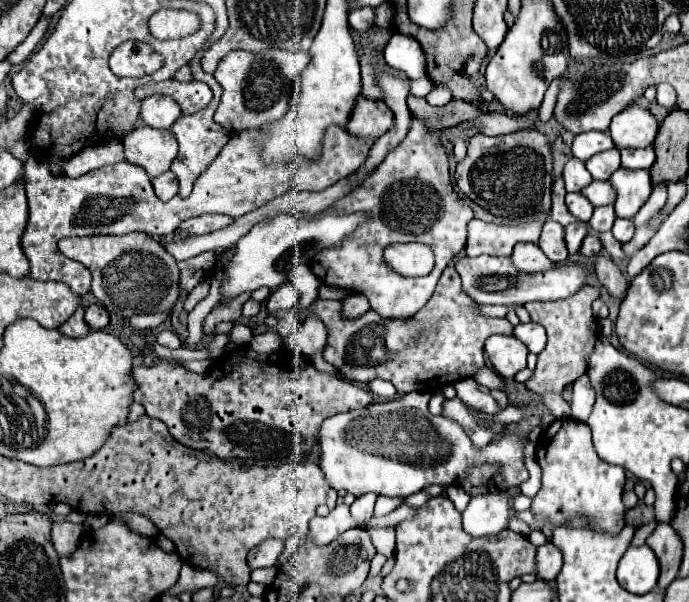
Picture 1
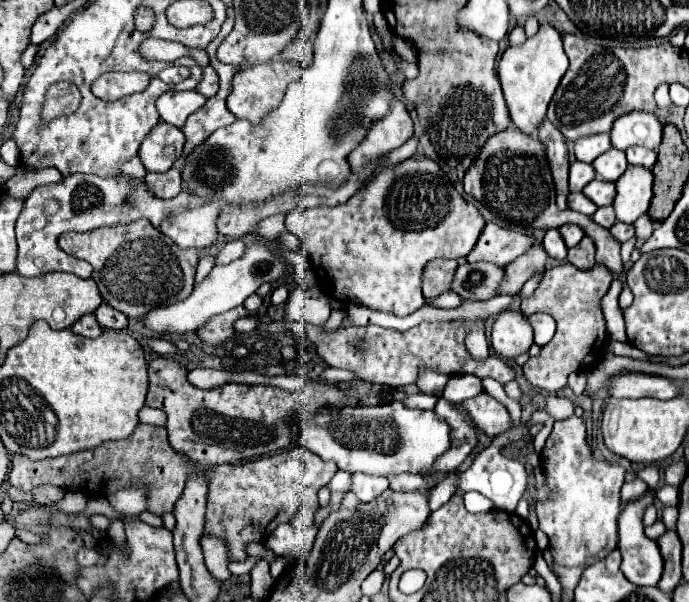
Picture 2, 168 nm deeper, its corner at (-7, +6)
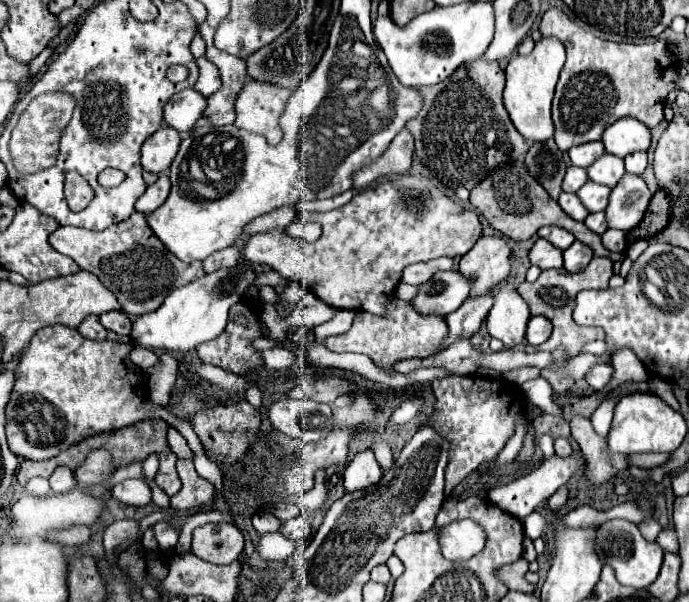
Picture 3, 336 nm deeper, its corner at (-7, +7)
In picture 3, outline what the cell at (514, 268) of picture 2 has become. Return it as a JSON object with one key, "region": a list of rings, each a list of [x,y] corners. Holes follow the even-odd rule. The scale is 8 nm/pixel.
{"region":[[[485,293],[481,297],[469,297],[457,311],[447,315],[445,321],[449,325],[449,337],[443,349],[461,337],[471,337],[473,333],[477,333],[481,321],[487,317],[491,307],[493,307],[493,295]]]}

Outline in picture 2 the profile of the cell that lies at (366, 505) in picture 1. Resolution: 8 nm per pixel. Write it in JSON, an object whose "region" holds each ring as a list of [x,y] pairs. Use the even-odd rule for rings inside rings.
{"region":[[[363,472],[351,474],[351,492],[361,500],[361,502],[371,502],[377,498],[385,488],[389,486],[385,476],[369,476]]]}

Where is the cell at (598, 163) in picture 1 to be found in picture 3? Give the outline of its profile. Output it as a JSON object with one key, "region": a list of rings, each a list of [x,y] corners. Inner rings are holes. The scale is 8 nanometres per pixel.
{"region":[[[605,153],[587,167],[587,173],[589,173],[589,179],[595,183],[615,187],[619,183],[619,179],[625,175],[625,165],[623,165],[621,157]]]}

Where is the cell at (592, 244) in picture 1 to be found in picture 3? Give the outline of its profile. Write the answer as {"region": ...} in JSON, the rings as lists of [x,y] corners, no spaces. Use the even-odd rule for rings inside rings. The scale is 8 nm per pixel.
{"region":[[[575,241],[569,249],[563,251],[563,259],[565,259],[565,269],[569,273],[577,273],[589,265],[589,261],[593,259],[593,251],[585,243]]]}

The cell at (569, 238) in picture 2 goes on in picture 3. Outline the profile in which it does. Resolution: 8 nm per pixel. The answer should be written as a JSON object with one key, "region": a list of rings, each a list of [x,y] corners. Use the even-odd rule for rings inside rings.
{"region":[[[543,227],[537,231],[537,235],[555,243],[555,247],[559,247],[561,251],[565,251],[575,241],[575,235],[567,233],[567,229],[559,229],[559,227]]]}

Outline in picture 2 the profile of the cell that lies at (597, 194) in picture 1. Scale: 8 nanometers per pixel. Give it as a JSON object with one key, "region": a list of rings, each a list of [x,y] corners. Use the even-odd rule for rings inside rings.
{"region":[[[595,178],[583,188],[583,194],[589,200],[593,200],[597,206],[609,206],[613,204],[613,198],[615,198],[615,184]]]}

